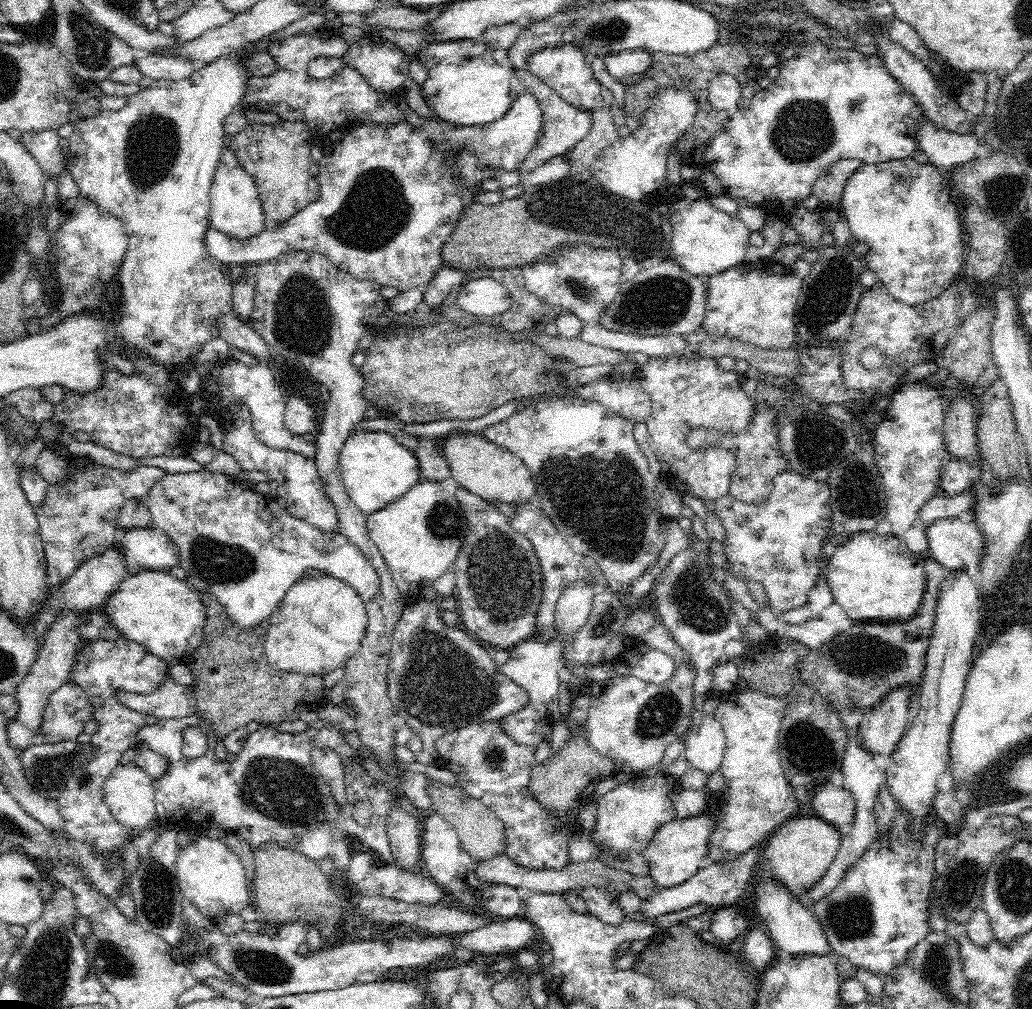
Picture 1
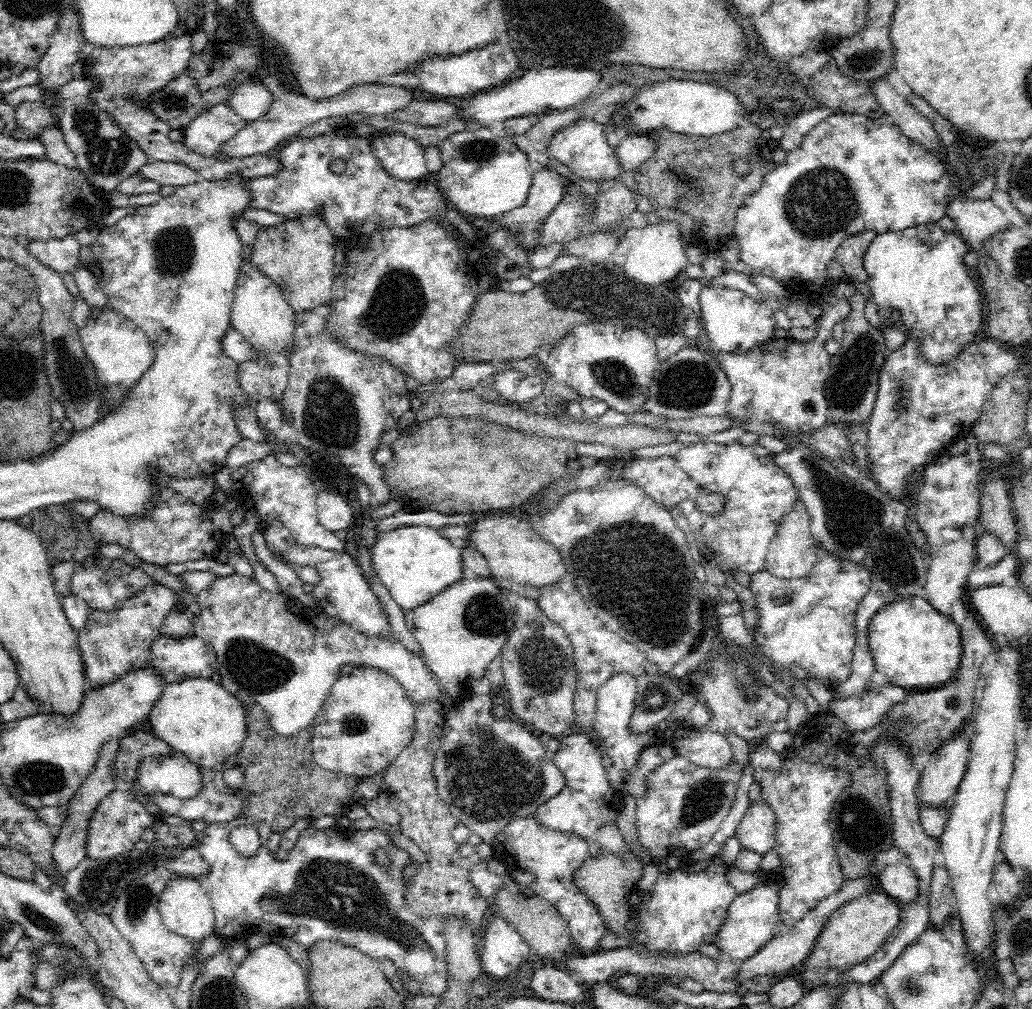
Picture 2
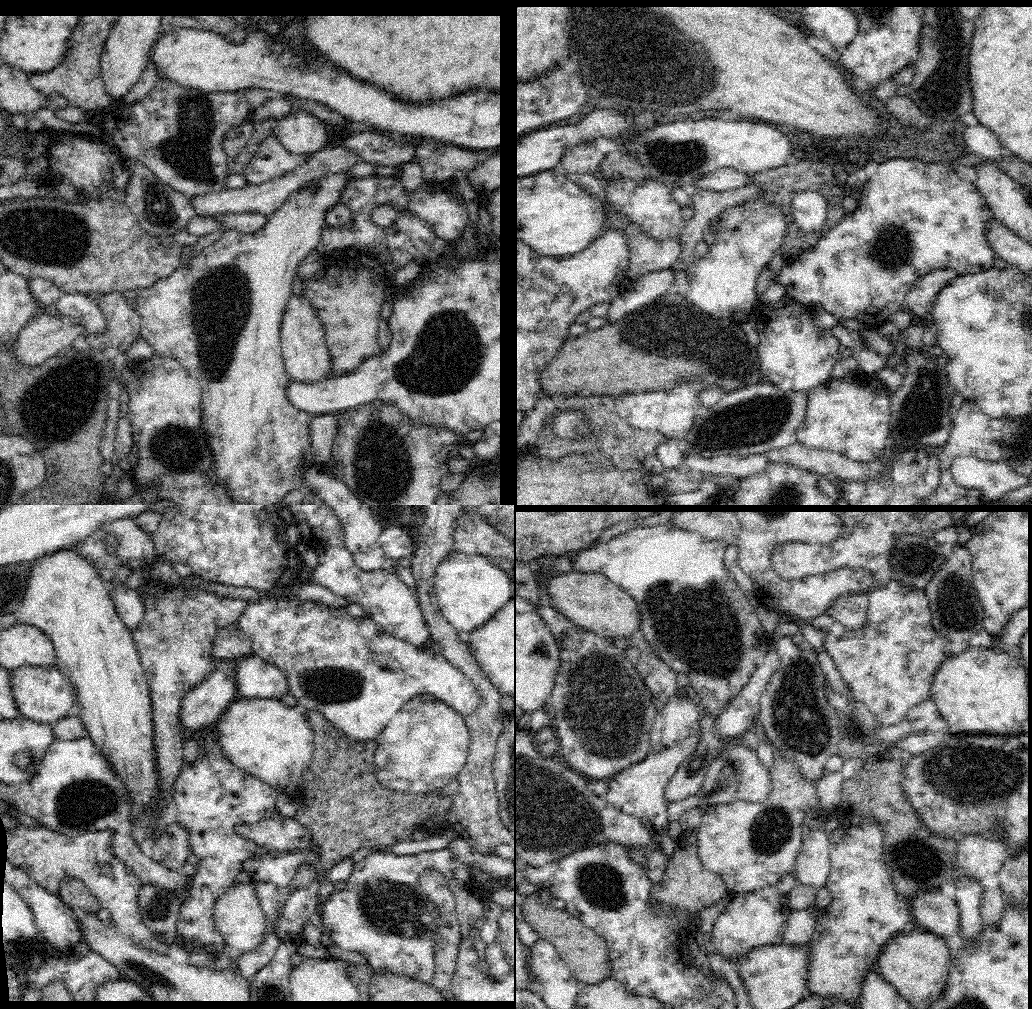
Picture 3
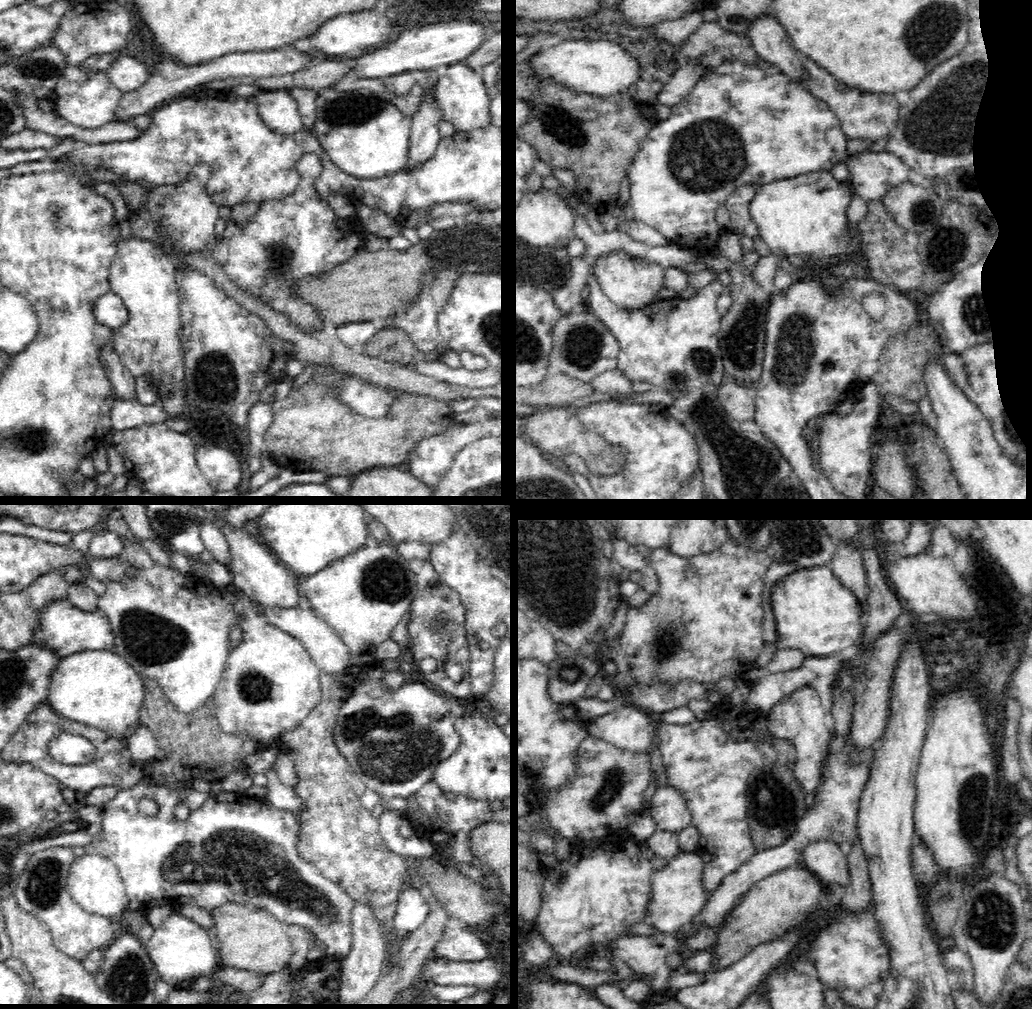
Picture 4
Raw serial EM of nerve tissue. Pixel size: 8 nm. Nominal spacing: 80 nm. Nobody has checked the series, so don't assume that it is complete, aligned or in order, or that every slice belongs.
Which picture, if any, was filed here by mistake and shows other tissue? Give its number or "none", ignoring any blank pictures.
none

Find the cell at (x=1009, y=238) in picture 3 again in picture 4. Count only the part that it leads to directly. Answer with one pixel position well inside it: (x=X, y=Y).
(x=873, y=173)

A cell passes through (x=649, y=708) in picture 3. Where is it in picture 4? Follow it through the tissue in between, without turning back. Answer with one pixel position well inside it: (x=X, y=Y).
(x=438, y=625)

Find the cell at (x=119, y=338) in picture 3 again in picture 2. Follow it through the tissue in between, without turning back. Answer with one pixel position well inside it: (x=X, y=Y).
(x=63, y=256)

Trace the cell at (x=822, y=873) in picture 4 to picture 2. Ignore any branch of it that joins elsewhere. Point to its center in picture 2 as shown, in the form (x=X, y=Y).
(x=899, y=882)

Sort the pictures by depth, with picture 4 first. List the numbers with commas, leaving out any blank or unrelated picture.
4, 2, 1, 3

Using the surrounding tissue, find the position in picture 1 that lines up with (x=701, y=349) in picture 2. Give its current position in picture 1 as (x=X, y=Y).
(x=674, y=271)

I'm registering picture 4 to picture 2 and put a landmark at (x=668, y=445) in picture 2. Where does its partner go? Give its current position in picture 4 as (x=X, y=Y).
(x=563, y=400)

